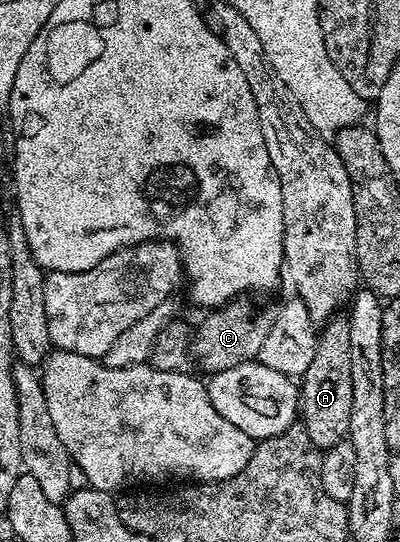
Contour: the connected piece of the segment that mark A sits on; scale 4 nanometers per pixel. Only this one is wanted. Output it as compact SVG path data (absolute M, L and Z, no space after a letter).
M337 315L324 322L316 338L314 360L306 367L298 392L299 420L306 427L306 435L310 435L319 449L329 449L347 438L350 406L354 400L354 386L350 384L350 323L347 316Z

